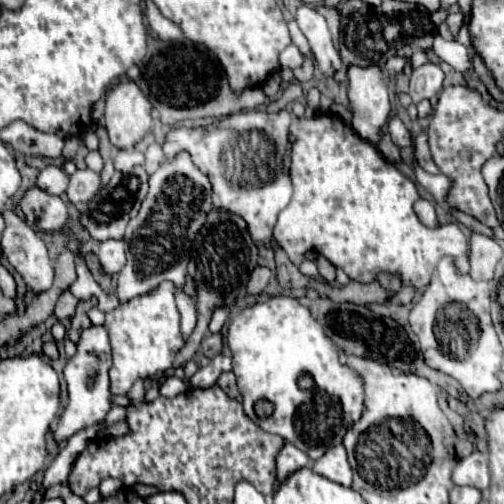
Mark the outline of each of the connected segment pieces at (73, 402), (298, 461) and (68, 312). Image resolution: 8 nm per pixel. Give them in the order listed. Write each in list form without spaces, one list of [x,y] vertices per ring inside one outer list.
[[[89,327],[83,331],[81,341],[77,343],[77,353],[67,361],[63,375],[67,383],[67,407],[63,409],[63,415],[59,417],[59,425],[55,429],[55,441],[63,443],[71,435],[75,435],[81,429],[87,429],[91,425],[97,425],[99,421],[105,419],[105,415],[111,409],[111,391],[109,391],[109,371],[111,367],[111,347],[109,347],[109,337],[105,327]]]
[[[285,443],[275,461],[277,461],[277,481],[283,481],[289,473],[311,465],[311,459],[303,451],[299,451],[293,443]]]
[[[63,291],[63,295],[59,295],[59,299],[57,299],[57,303],[55,303],[55,317],[57,317],[59,321],[73,317],[77,303],[79,303],[79,299],[73,297],[71,291]]]

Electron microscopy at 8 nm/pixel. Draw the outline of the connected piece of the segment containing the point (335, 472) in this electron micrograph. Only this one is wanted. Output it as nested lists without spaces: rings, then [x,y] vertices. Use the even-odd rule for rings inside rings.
[[[335,445],[331,447],[321,459],[317,459],[313,463],[313,471],[327,477],[329,481],[335,481],[343,487],[351,487],[351,465],[347,461],[347,451],[343,445]]]

